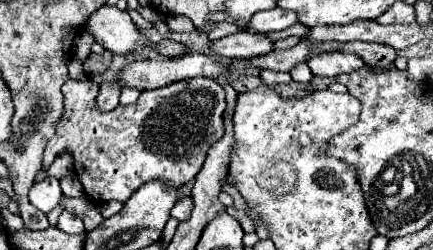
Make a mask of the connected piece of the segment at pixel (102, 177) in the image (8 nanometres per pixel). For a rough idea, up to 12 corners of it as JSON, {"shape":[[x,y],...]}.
{"shape":[[193,77],[99,111],[63,85],[43,171],[71,153],[85,195],[183,187],[221,139],[225,91]]}

